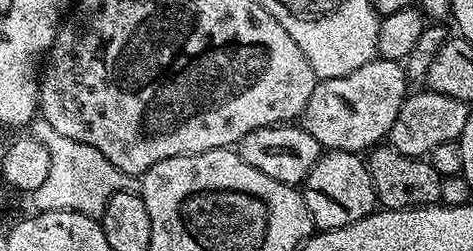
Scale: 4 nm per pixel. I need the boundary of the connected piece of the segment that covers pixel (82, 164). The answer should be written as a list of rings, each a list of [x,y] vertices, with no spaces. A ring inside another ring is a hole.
[[[41,118],[33,121],[32,134],[48,148],[48,155],[52,158],[44,186],[32,194],[32,200],[38,203],[39,209],[47,212],[79,212],[98,218],[104,206],[108,206],[108,198],[112,198],[112,194],[135,191],[135,177],[112,166],[112,162],[108,162],[108,158],[104,158],[96,146],[56,134],[56,130],[52,130],[52,126],[48,126],[48,122]]]

